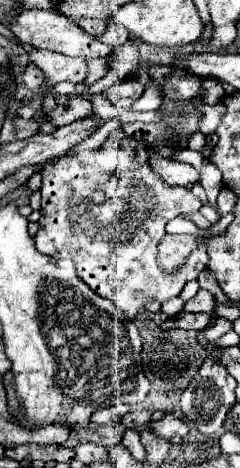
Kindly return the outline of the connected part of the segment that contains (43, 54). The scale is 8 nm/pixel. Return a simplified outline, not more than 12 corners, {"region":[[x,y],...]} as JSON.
{"region":[[40,47],[28,57],[44,73],[42,89],[60,81],[82,83],[84,59]]}

